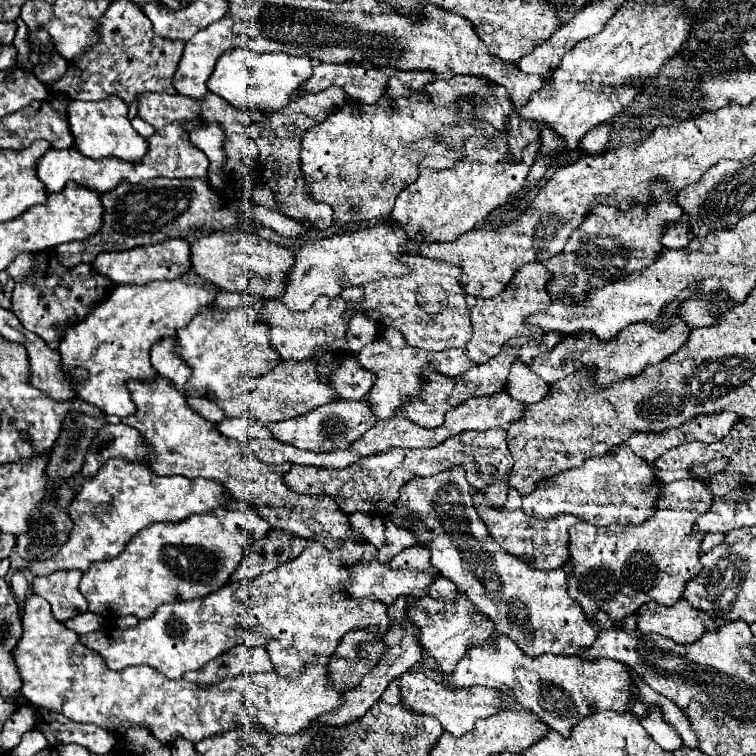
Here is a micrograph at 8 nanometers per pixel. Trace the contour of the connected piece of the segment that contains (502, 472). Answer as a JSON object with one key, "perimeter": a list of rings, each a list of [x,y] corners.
{"perimeter":[[[492,428],[484,432],[462,432],[458,436],[448,438],[446,442],[434,448],[408,450],[408,448],[390,448],[380,456],[368,456],[368,460],[358,460],[356,464],[332,470],[332,468],[316,468],[316,466],[292,466],[290,472],[284,474],[284,482],[290,490],[298,494],[326,494],[340,504],[344,514],[364,512],[378,514],[392,502],[400,498],[400,488],[418,476],[434,476],[444,470],[452,470],[462,466],[466,470],[466,480],[474,490],[484,490],[486,486],[508,480],[514,460],[506,446],[506,430]]]}

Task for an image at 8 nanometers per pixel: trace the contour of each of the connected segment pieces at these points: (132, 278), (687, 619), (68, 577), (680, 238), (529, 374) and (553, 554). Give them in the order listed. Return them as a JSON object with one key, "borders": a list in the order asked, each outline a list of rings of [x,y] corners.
{"borders":[[[[164,240],[164,244],[148,248],[132,248],[128,252],[102,252],[92,264],[92,272],[112,280],[114,284],[148,284],[152,280],[174,280],[190,270],[190,244],[186,240]]],[[[680,600],[674,606],[646,602],[638,610],[636,626],[644,634],[656,632],[664,638],[674,640],[676,644],[692,644],[706,632],[706,629],[716,628],[710,614],[692,608],[686,600]]],[[[54,572],[50,576],[34,578],[32,592],[44,598],[52,606],[52,614],[58,622],[66,622],[88,610],[86,598],[78,590],[82,572]]],[[[682,216],[678,224],[668,226],[660,238],[662,248],[686,248],[688,242],[690,242],[690,236],[688,236],[688,218],[686,216]]],[[[520,360],[510,368],[510,384],[508,384],[508,392],[512,398],[524,402],[524,404],[532,404],[532,402],[540,402],[546,394],[548,394],[548,386],[544,384],[544,380],[540,380],[540,376],[536,376],[528,364],[522,364]]],[[[510,488],[508,500],[502,508],[486,508],[484,506],[484,494],[476,492],[472,496],[474,508],[480,516],[480,520],[486,524],[490,536],[512,556],[524,560],[526,564],[540,568],[540,570],[552,570],[560,568],[568,562],[568,529],[577,524],[580,519],[571,514],[560,514],[556,520],[532,520],[530,516],[524,516],[520,508],[520,494]]]]}

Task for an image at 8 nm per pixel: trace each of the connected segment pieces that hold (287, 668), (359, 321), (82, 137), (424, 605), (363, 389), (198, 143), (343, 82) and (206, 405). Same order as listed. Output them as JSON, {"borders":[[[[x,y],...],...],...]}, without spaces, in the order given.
{"borders":[[[[270,640],[268,644],[264,646],[272,664],[274,664],[274,670],[280,678],[294,678],[294,676],[300,676],[304,670],[301,670],[301,666],[306,664],[320,664],[320,662],[330,660],[328,658],[320,658],[320,656],[314,656],[310,652],[304,652],[304,650],[298,650],[292,646],[292,640]]],[[[356,314],[348,324],[348,350],[340,350],[340,354],[358,354],[362,346],[374,342],[372,332],[376,332],[376,322],[366,320],[366,316]]],[[[110,96],[98,102],[70,102],[68,106],[68,122],[78,144],[78,150],[84,156],[104,158],[114,156],[130,163],[139,163],[147,152],[148,143],[142,138],[128,120],[128,106],[118,98]]],[[[460,592],[456,602],[440,602],[434,598],[424,598],[414,604],[408,604],[406,622],[418,628],[420,648],[434,658],[434,670],[442,674],[452,674],[456,670],[458,660],[472,646],[482,646],[492,632],[492,624],[488,624],[488,620],[480,620],[480,616],[472,612],[472,604],[468,604],[468,600],[464,600],[464,594]]],[[[346,358],[330,376],[330,386],[338,392],[342,400],[362,400],[372,388],[372,376],[368,372],[360,372],[356,358]]],[[[208,124],[208,128],[194,128],[190,132],[190,142],[196,148],[200,148],[210,160],[210,172],[208,172],[210,186],[214,190],[224,188],[226,180],[224,180],[224,176],[220,176],[220,164],[224,162],[222,160],[222,156],[224,156],[224,150],[222,150],[224,132],[220,132],[220,128],[216,128],[214,124]]],[[[318,64],[314,66],[314,74],[298,88],[298,94],[318,94],[330,86],[338,86],[350,98],[372,104],[386,92],[388,81],[389,77],[378,67],[366,70],[361,65]]],[[[188,398],[188,404],[198,412],[202,414],[206,420],[210,422],[222,422],[226,418],[226,414],[222,412],[222,408],[212,402],[212,400],[204,400],[204,398]]]]}

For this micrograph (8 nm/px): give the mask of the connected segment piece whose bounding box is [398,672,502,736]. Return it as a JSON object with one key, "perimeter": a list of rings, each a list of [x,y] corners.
{"perimeter":[[[406,672],[404,676],[398,678],[400,686],[400,702],[408,710],[416,714],[428,714],[434,716],[446,732],[452,736],[464,736],[474,728],[474,722],[480,718],[488,718],[498,712],[502,704],[502,694],[496,692],[494,688],[484,688],[484,686],[470,686],[470,688],[450,688],[444,684],[438,684],[430,678],[426,678],[422,672]]]}

